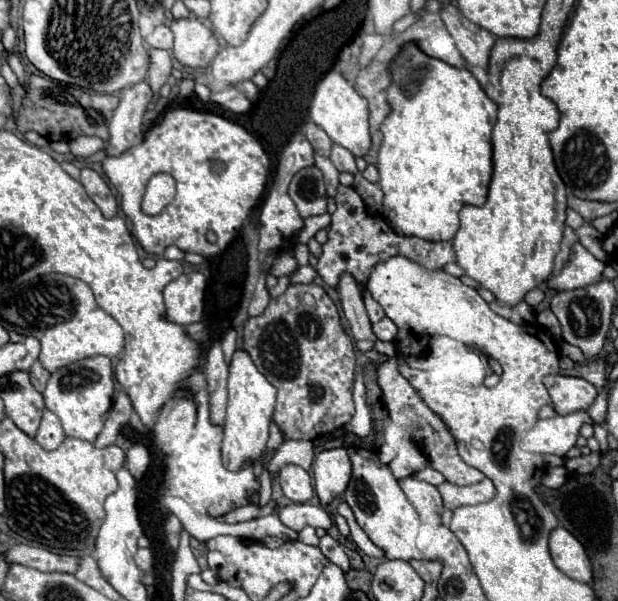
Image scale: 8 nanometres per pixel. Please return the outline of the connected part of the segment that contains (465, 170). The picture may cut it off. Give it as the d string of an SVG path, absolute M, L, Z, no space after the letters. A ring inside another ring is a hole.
M406 42L398 54L394 56L394 60L388 64L388 70L392 74L392 84L388 88L388 104L392 108L392 112L386 116L386 120L382 122L380 130L384 134L380 152L378 152L378 174L380 174L380 182L378 186L382 188L383 198L383 217L386 218L390 228L398 234L404 236L418 236L424 240L452 240L454 234L458 232L458 212L462 206L466 204L474 204L474 206L482 206L486 202L486 194L488 194L488 184L490 184L490 176L492 176L492 144L490 144L490 134L492 128L496 124L496 114L498 114L498 106L486 96L486 92L482 90L482 86L478 84L478 80L472 76L470 70L466 68L454 68L438 58L432 58L428 54L424 54L420 50L420 46L416 42Z

